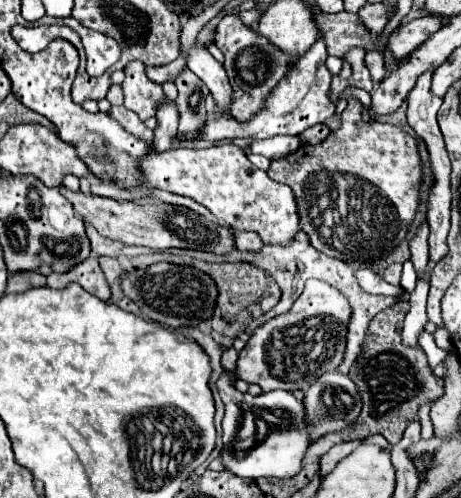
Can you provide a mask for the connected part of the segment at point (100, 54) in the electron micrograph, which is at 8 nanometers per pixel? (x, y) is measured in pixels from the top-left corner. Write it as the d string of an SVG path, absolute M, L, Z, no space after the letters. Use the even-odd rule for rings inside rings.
M70 16L60 18L60 24L66 24L74 28L82 40L87 58L89 58L89 75L102 76L110 66L114 66L120 58L120 46L114 42L114 38L108 38L96 30L84 28L76 18Z

